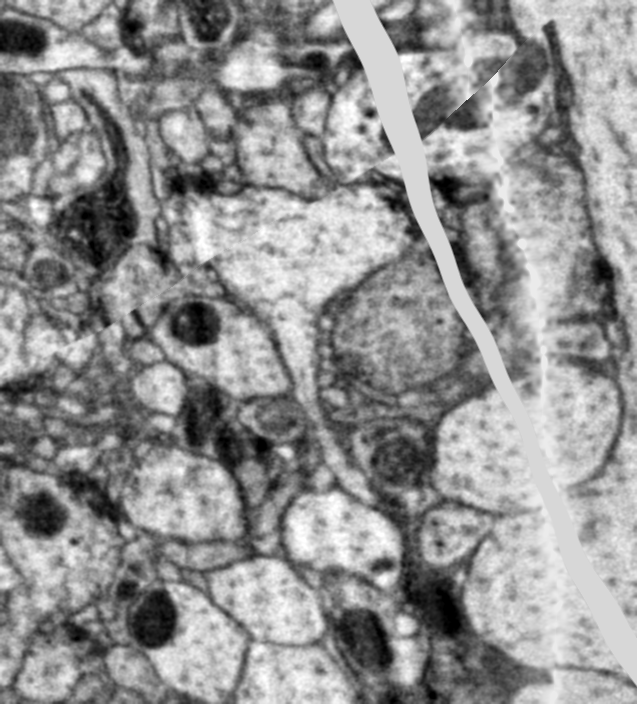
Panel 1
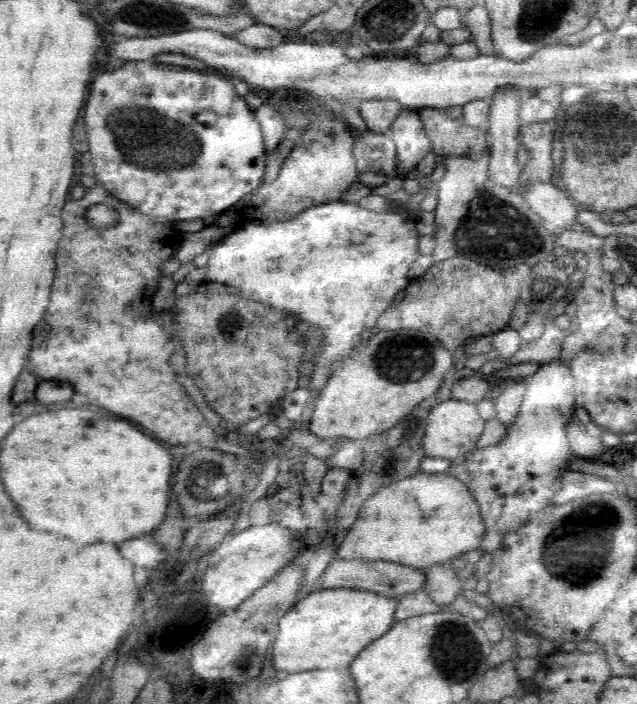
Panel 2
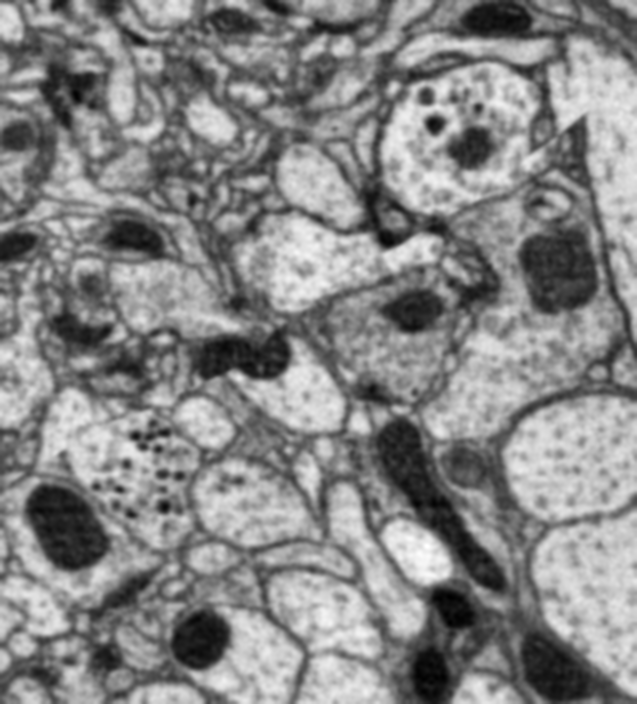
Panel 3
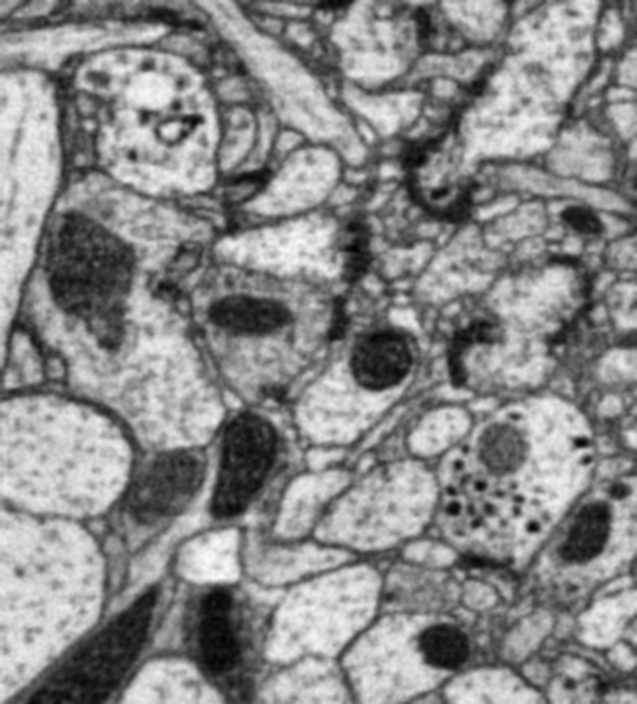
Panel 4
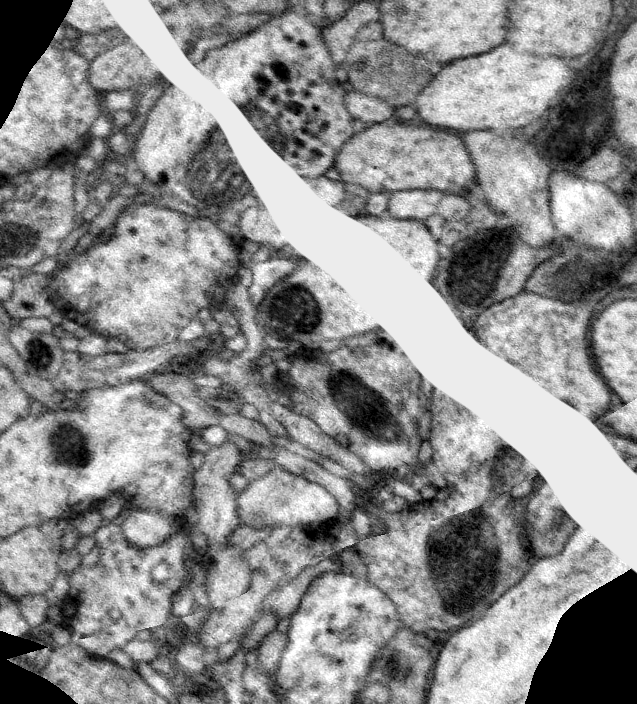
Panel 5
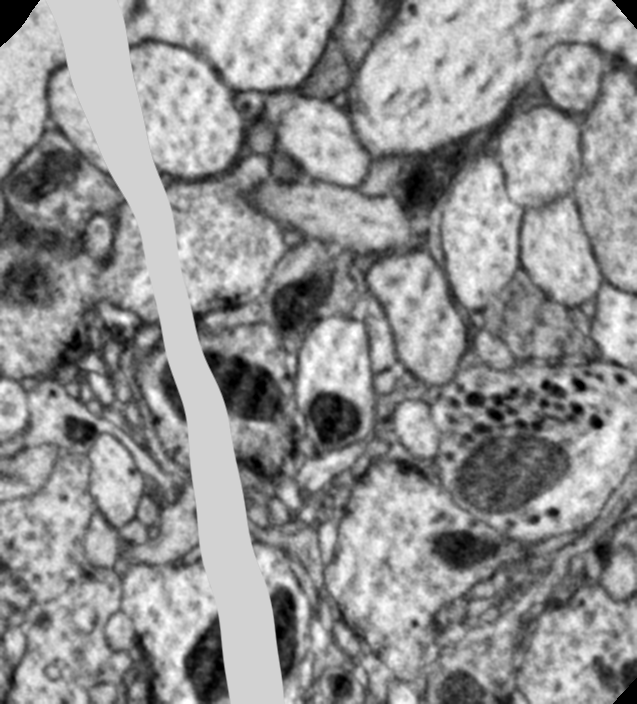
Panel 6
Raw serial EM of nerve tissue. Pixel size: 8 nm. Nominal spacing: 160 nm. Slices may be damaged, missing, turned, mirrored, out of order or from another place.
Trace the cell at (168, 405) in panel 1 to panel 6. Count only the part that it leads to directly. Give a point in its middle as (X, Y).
(415, 433)

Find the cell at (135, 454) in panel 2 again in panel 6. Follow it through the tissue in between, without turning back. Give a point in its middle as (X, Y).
(175, 111)

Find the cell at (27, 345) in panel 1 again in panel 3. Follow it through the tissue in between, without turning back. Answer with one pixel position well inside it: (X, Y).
(121, 451)

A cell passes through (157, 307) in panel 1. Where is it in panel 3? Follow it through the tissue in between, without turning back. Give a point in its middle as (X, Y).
(161, 295)

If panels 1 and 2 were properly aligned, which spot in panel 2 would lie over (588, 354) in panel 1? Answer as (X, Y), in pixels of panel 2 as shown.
(47, 413)

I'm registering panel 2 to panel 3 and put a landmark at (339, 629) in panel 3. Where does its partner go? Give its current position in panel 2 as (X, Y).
(311, 638)

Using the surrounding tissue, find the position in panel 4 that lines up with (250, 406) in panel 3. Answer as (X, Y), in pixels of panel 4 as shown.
(400, 415)

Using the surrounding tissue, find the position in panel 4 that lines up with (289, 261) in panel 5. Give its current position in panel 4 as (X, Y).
(399, 408)

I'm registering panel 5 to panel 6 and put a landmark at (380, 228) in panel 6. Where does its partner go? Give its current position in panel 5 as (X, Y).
(515, 199)

